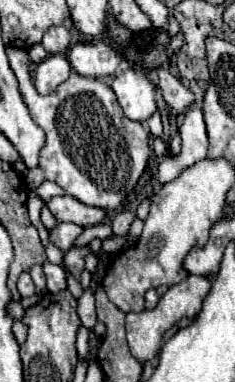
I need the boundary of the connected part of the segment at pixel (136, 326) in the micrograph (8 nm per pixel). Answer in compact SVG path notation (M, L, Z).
M189 275L185 281L181 281L179 285L169 287L169 291L161 297L159 305L151 311L141 311L141 313L127 313L127 343L129 343L129 351L131 355L145 363L151 361L163 343L163 333L167 329L171 329L177 321L185 319L185 317L195 317L201 311L203 299L211 289L211 281L209 277L199 277L199 275Z

